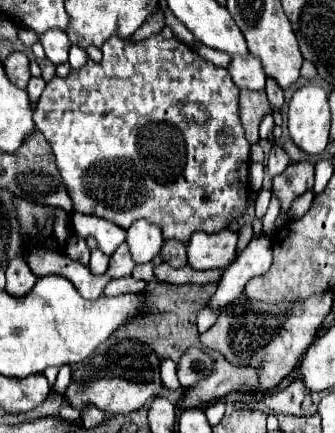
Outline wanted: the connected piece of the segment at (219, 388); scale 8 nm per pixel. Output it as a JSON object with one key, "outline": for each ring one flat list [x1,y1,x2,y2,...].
{"outline":[[218,356,214,372,206,380,202,380,194,388,190,388,182,396,178,406,196,408,196,406,206,404,210,400,224,398,232,392,242,392,244,388,256,390,258,388,258,378,260,378,260,368,234,366,232,362,224,360,224,356]]}

